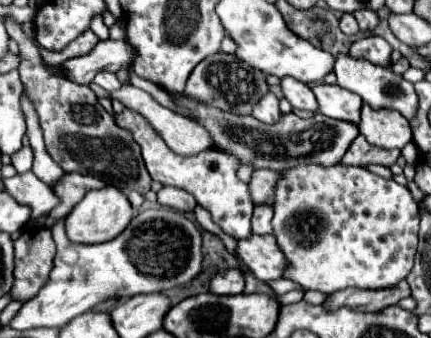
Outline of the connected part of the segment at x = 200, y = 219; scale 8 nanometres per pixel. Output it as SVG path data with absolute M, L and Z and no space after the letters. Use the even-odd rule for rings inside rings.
M197 205L197 207L193 209L193 213L195 213L197 223L199 223L205 231L209 231L209 233L213 233L213 235L219 235L219 239L223 239L223 241L229 239L229 235L223 235L223 233L221 233L221 227L217 227L217 223L213 223L209 211L205 211L201 205Z

